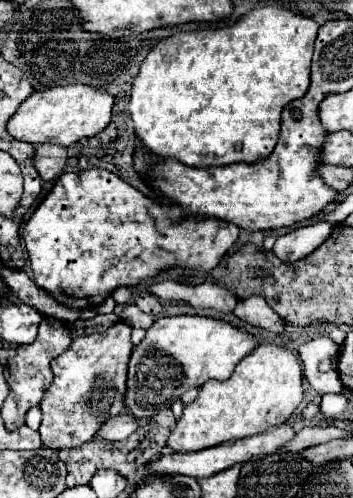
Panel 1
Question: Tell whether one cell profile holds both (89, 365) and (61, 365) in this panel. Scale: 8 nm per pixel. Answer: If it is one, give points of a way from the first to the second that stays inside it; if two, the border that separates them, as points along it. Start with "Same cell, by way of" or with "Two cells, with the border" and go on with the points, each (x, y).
Same cell, by way of (75, 365)

